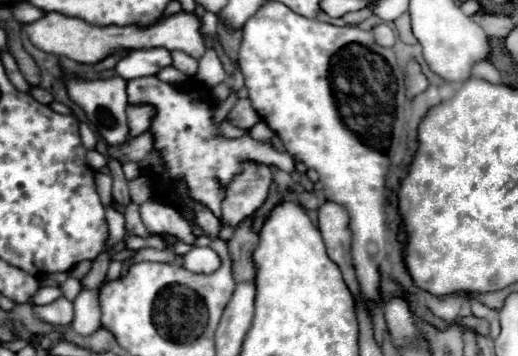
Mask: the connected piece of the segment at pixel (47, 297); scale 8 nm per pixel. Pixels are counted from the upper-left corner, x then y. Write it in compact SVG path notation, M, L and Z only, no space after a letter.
M46 286L46 288L40 288L40 290L34 294L32 302L34 302L36 306L46 306L46 304L54 302L54 300L60 298L60 296L62 296L62 290L60 290L60 288L56 288L56 286Z

